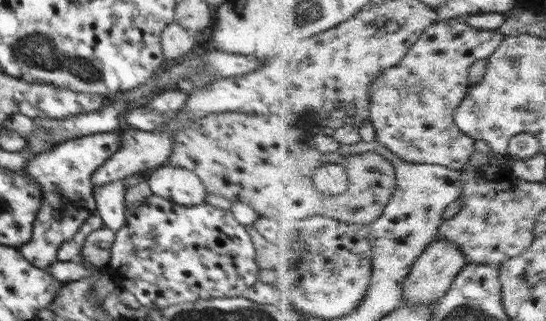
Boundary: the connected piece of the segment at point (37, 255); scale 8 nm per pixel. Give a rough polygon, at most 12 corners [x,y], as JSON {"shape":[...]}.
{"shape":[[106,131],[26,161],[42,190],[28,243],[43,270],[96,213],[90,176],[120,147]]}

